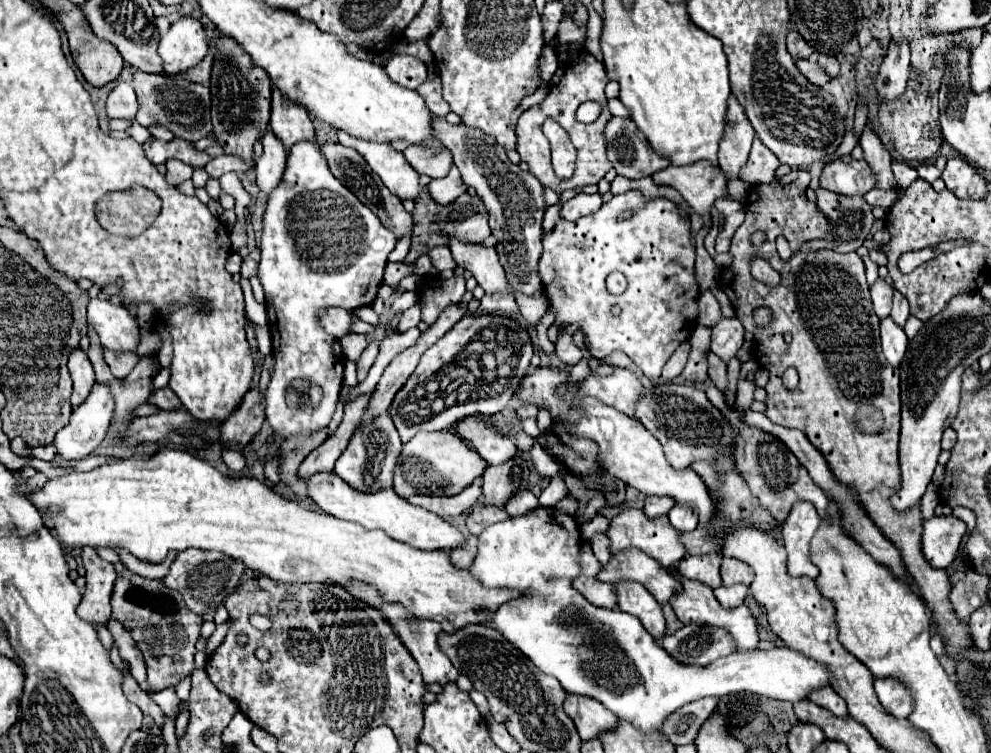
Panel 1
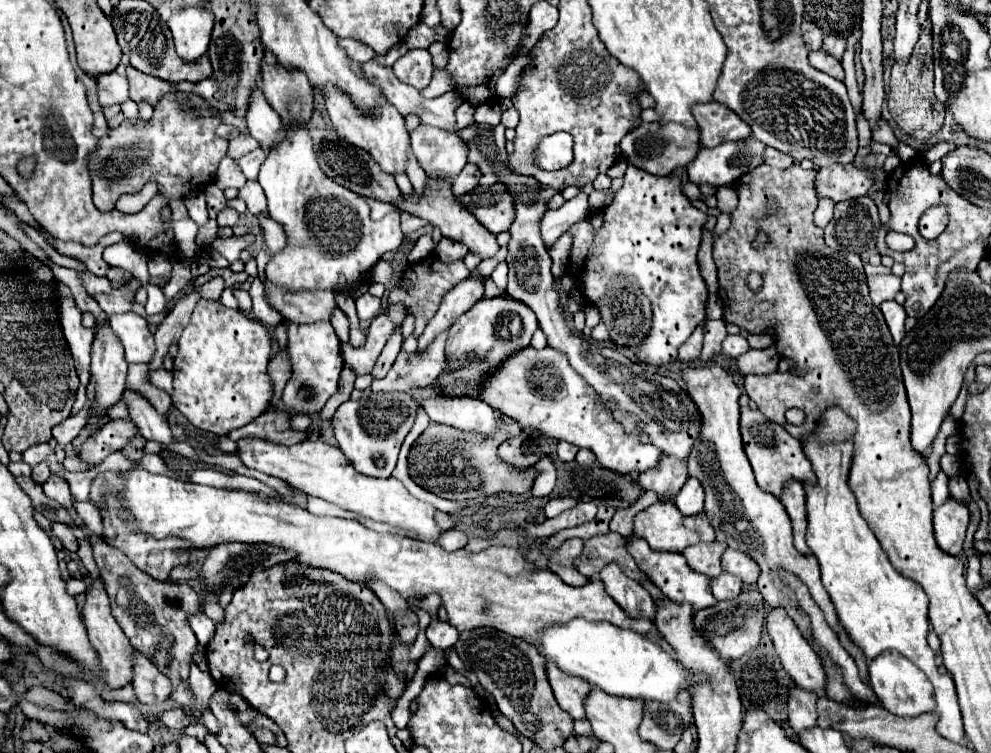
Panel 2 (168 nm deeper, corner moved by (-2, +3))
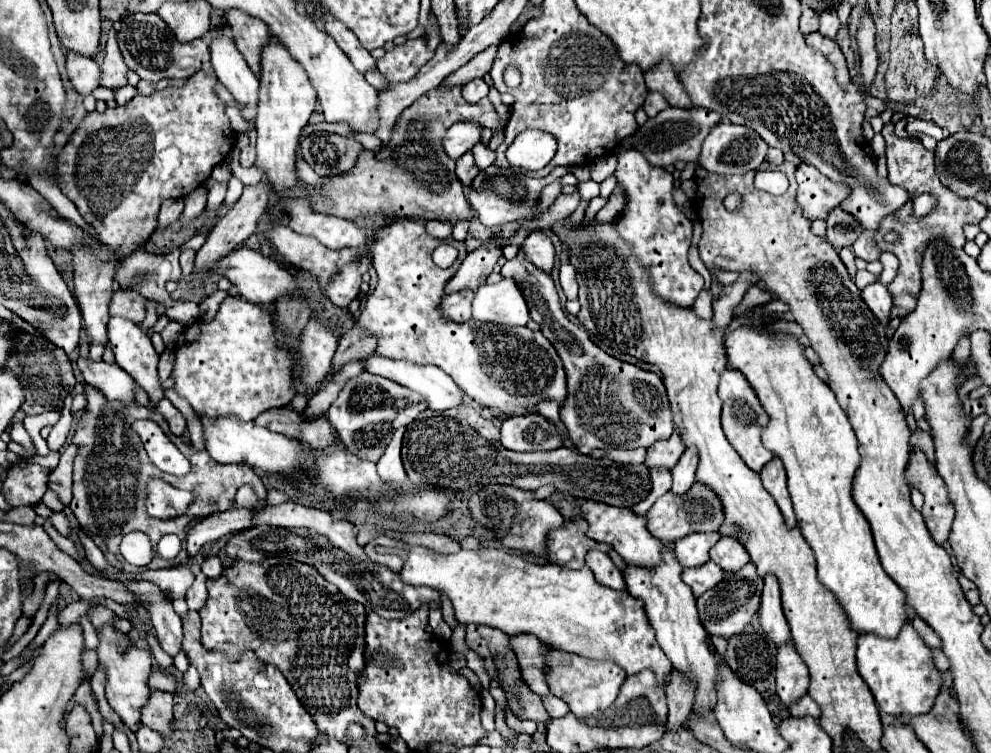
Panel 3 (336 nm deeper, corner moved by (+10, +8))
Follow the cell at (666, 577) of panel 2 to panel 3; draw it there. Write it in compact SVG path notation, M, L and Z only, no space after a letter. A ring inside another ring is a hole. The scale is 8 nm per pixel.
M582 501L580 509L584 513L584 519L590 523L588 527L588 537L600 543L608 543L614 547L614 551L628 563L628 565L636 565L636 567L644 567L644 569L654 569L658 567L664 559L662 559L662 551L664 551L664 543L660 543L658 539L654 539L648 529L646 529L646 519L640 515L634 515L630 509L620 509L620 507L612 507L606 503L596 503L596 501Z

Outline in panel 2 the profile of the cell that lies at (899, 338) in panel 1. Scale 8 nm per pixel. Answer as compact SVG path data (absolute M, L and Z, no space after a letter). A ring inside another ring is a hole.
M886 300L886 302L882 302L880 304L880 310L882 310L882 314L884 314L884 318L886 318L886 324L888 324L888 328L890 328L890 332L892 332L892 336L894 336L894 342L896 344L900 344L900 340L904 338L904 320L906 320L906 310L904 310L904 306L900 306L898 302L894 302L894 300Z

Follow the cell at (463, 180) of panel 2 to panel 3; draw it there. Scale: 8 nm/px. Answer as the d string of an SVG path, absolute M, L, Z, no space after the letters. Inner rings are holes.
M468 151L464 157L460 157L460 159L456 161L456 177L460 179L462 185L470 185L476 175L478 175L478 169L476 169L476 165L474 165L474 157L472 157L472 153Z

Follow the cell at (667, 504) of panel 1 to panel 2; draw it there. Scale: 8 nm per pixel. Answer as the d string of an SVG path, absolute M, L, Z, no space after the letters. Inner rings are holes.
M662 454L656 468L640 474L638 484L644 490L654 490L662 498L676 496L688 478L688 464L676 456Z

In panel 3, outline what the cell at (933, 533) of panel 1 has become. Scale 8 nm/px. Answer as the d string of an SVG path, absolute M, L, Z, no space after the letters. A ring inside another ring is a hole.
M914 449L906 477L910 485L918 487L924 493L922 515L932 539L938 545L944 545L950 535L950 527L954 521L954 507L948 499L948 489L938 471L928 463L926 455L920 449Z

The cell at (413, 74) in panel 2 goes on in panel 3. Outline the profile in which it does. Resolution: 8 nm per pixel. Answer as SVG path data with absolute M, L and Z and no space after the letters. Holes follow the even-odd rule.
M412 39L396 45L394 49L386 51L382 59L378 59L378 71L390 81L410 81L424 63L432 59L432 51L426 47L426 39Z

